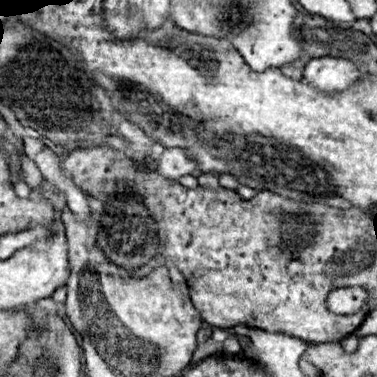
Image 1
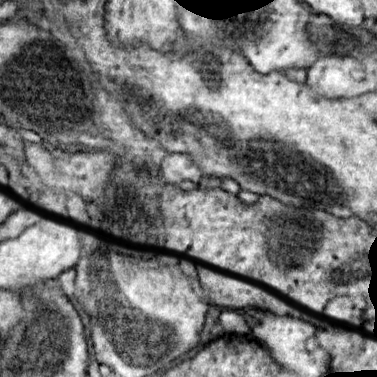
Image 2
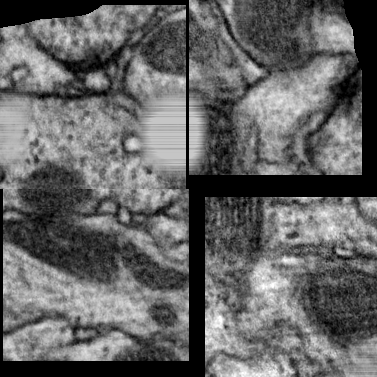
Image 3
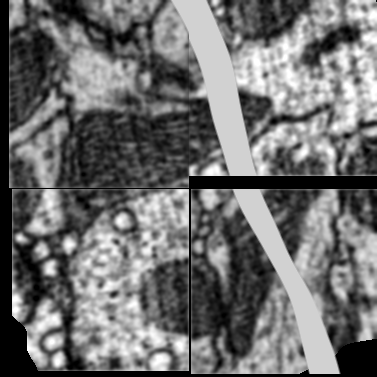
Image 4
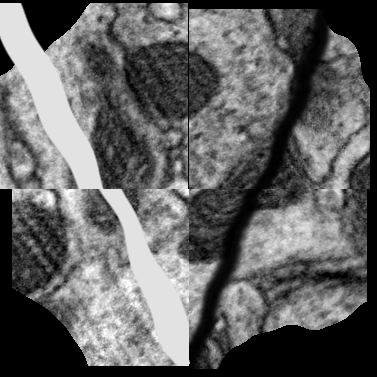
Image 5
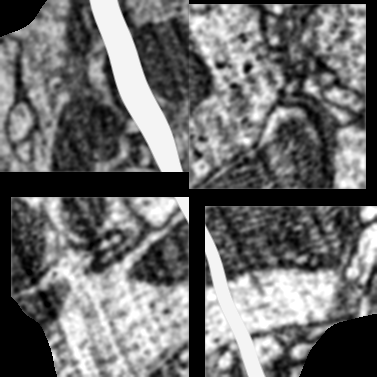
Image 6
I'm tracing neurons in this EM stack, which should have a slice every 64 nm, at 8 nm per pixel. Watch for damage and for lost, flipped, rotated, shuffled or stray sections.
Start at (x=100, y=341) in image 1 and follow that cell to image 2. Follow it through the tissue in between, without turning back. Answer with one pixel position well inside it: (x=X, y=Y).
(x=143, y=319)

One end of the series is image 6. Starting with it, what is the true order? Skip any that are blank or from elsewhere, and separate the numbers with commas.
6, 5, 4, 3, 2, 1

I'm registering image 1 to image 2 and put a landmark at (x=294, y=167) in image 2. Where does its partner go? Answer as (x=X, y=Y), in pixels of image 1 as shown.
(x=292, y=161)

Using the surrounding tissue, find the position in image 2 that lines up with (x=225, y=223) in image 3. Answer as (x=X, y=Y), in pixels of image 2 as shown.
(x=142, y=188)

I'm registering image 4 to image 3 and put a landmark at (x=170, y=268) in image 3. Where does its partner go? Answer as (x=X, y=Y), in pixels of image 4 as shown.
(x=272, y=163)

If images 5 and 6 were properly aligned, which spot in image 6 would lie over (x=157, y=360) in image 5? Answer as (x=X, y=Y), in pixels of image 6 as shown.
(x=113, y=373)

